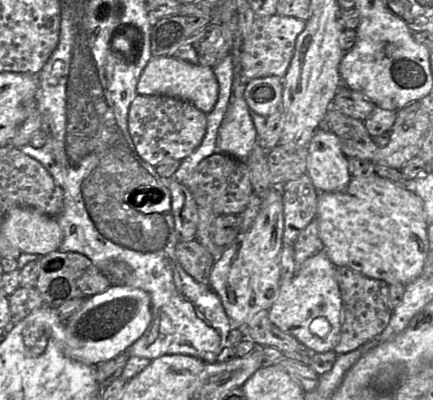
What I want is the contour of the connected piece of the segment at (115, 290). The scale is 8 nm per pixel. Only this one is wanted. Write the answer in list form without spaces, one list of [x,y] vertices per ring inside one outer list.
[[[111,285],[106,291],[85,299],[78,311],[65,322],[65,354],[90,366],[111,361],[137,341],[147,330],[152,319],[151,297],[138,288]]]

